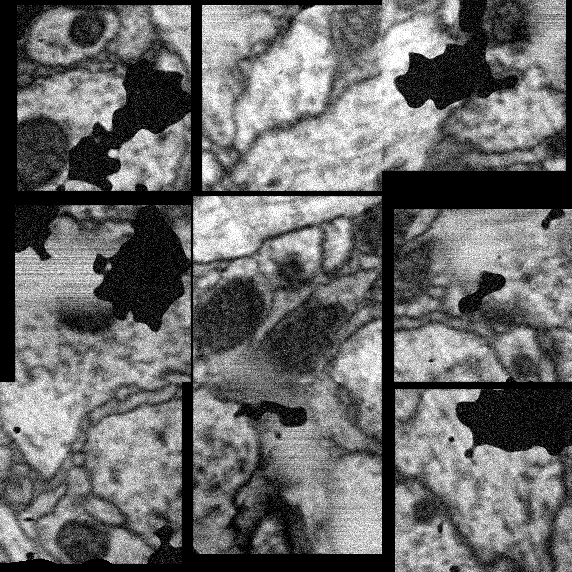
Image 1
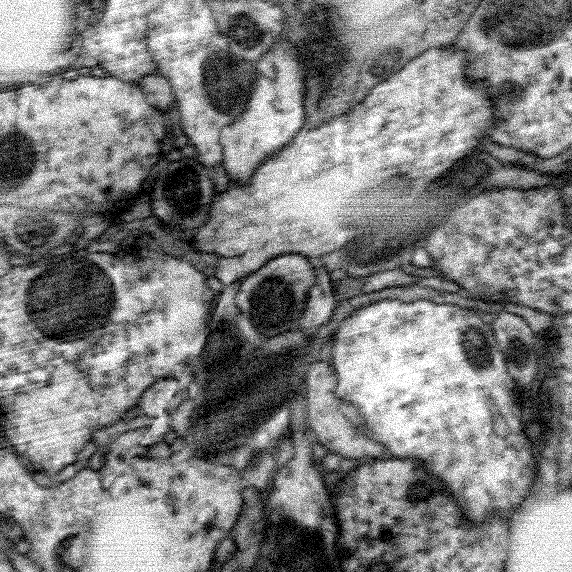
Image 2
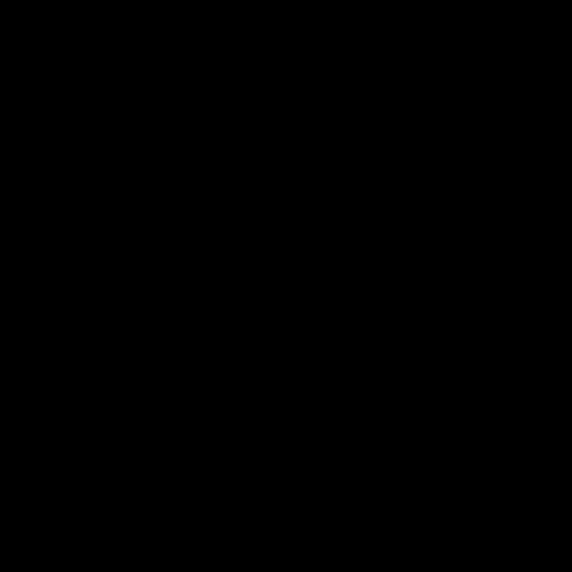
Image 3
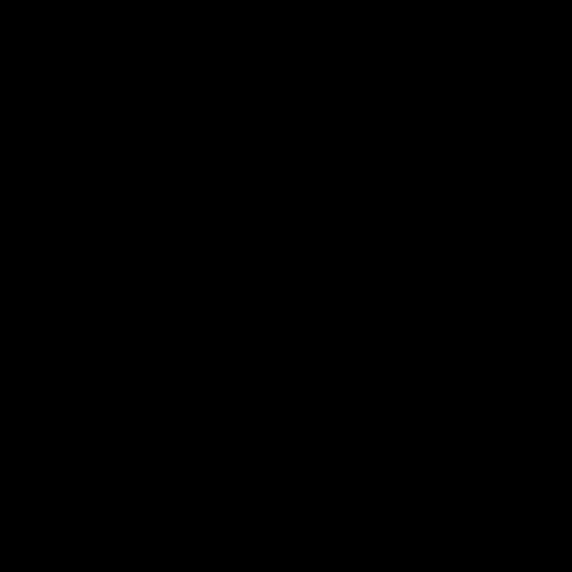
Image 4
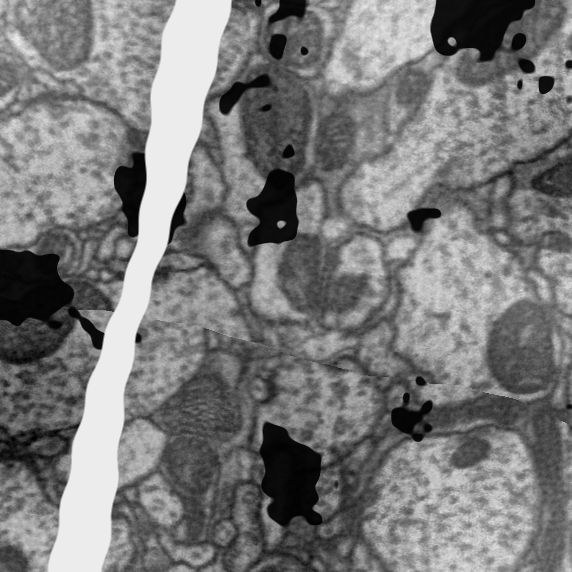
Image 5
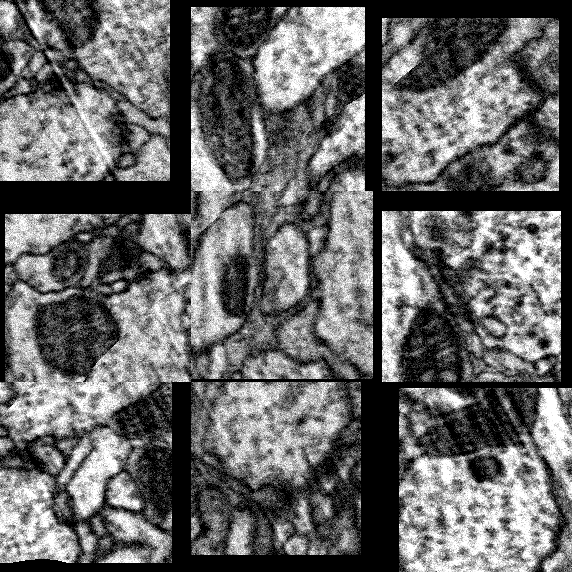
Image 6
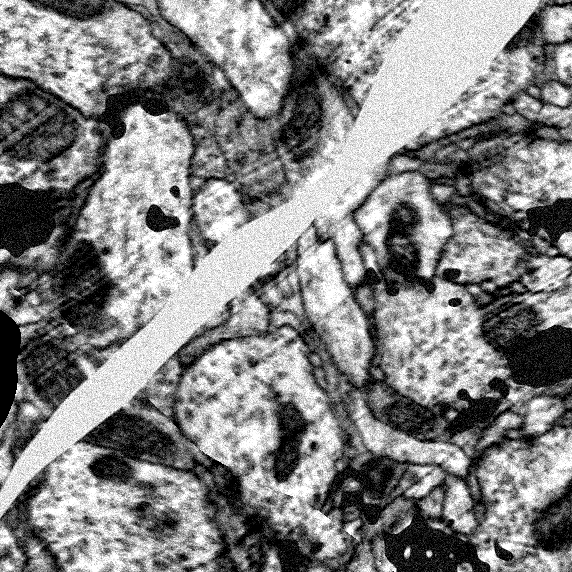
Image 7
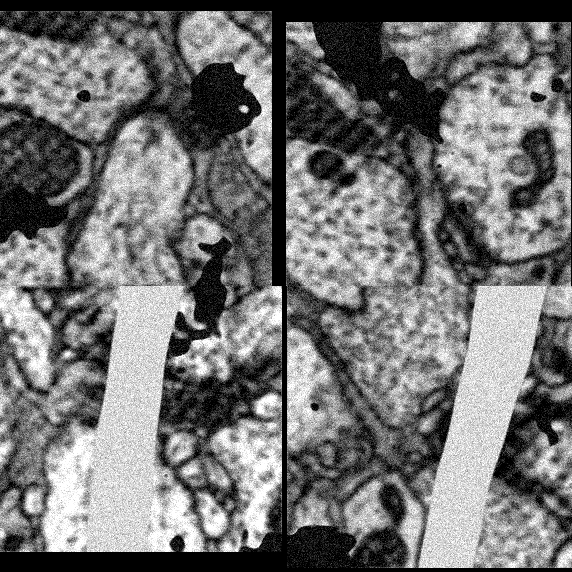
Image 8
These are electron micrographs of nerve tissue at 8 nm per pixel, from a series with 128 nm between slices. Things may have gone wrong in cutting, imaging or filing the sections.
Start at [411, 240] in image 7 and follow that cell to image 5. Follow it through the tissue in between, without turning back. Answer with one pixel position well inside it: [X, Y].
[207, 193]

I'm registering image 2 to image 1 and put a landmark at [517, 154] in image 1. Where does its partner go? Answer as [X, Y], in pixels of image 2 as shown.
[525, 168]

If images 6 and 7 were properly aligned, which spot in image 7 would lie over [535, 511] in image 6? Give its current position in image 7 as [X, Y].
[64, 511]

